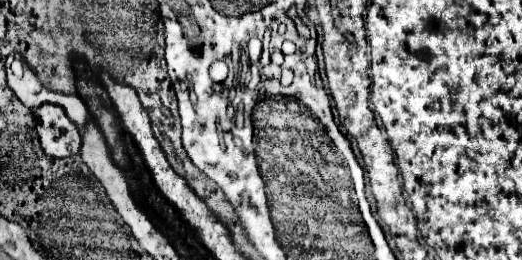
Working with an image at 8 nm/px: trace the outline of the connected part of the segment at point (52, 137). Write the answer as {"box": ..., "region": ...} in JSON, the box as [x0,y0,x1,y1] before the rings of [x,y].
{"box":[36,103,82,157],"region":[[[46,103],[36,109],[36,133],[40,137],[40,145],[42,145],[44,153],[50,157],[70,157],[80,151],[82,137],[78,133],[78,127],[66,117],[66,113],[60,105]]]}

